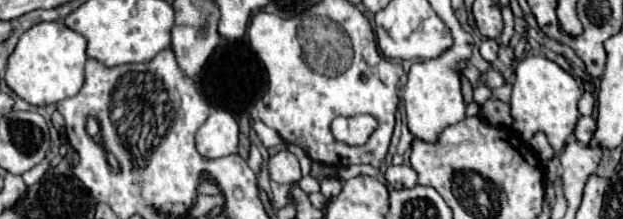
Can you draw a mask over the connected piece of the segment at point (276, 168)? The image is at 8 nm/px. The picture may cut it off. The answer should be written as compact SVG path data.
M281 151L273 155L267 163L267 171L269 171L269 179L275 183L295 183L297 179L301 179L299 161L289 151Z

